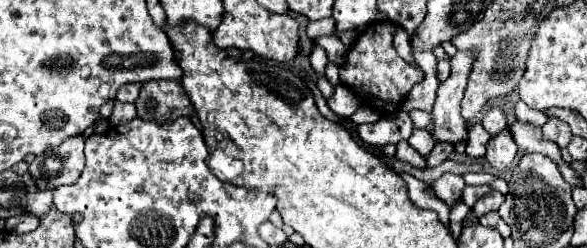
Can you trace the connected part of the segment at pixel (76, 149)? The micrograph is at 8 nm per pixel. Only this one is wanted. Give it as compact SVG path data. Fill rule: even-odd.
M75 135L53 151L35 157L29 165L29 173L35 177L39 189L57 189L59 185L75 183L85 165L83 145L85 137Z

